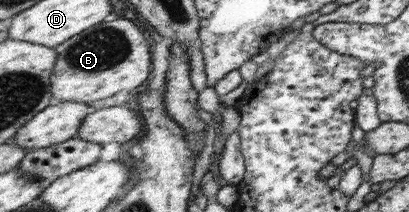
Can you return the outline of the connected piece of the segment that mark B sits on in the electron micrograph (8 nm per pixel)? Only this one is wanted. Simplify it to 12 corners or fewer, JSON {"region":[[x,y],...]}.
{"region":[[129,19],[58,45],[53,97],[86,104],[151,77]]}

